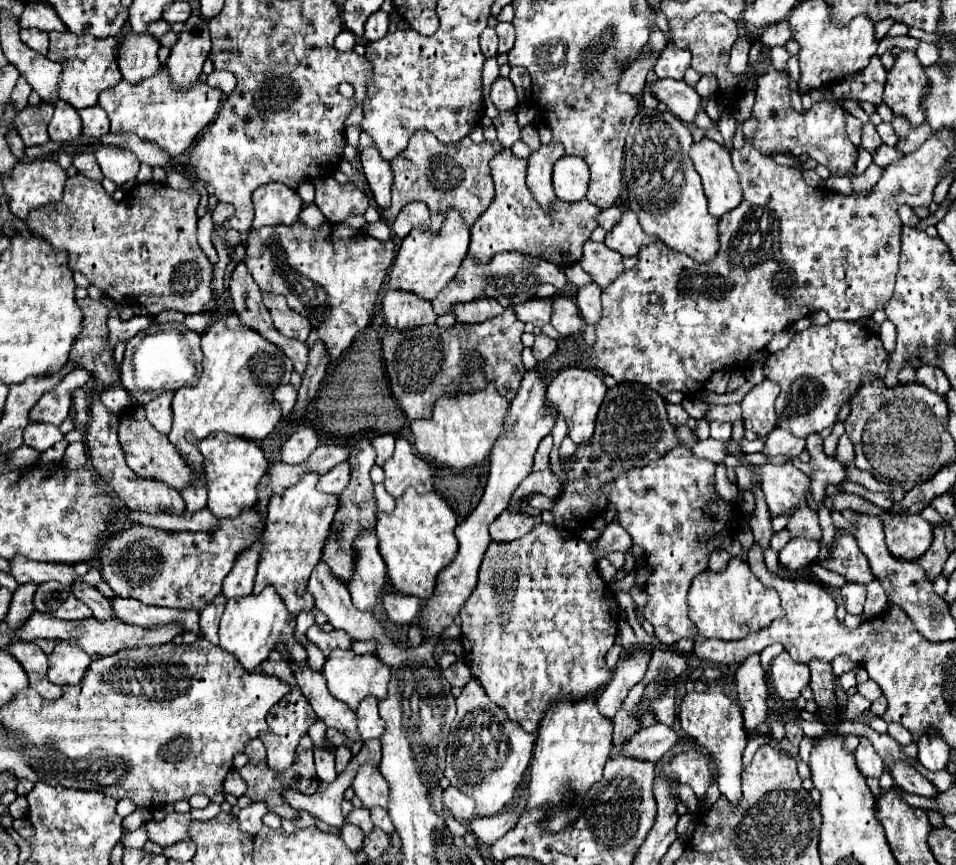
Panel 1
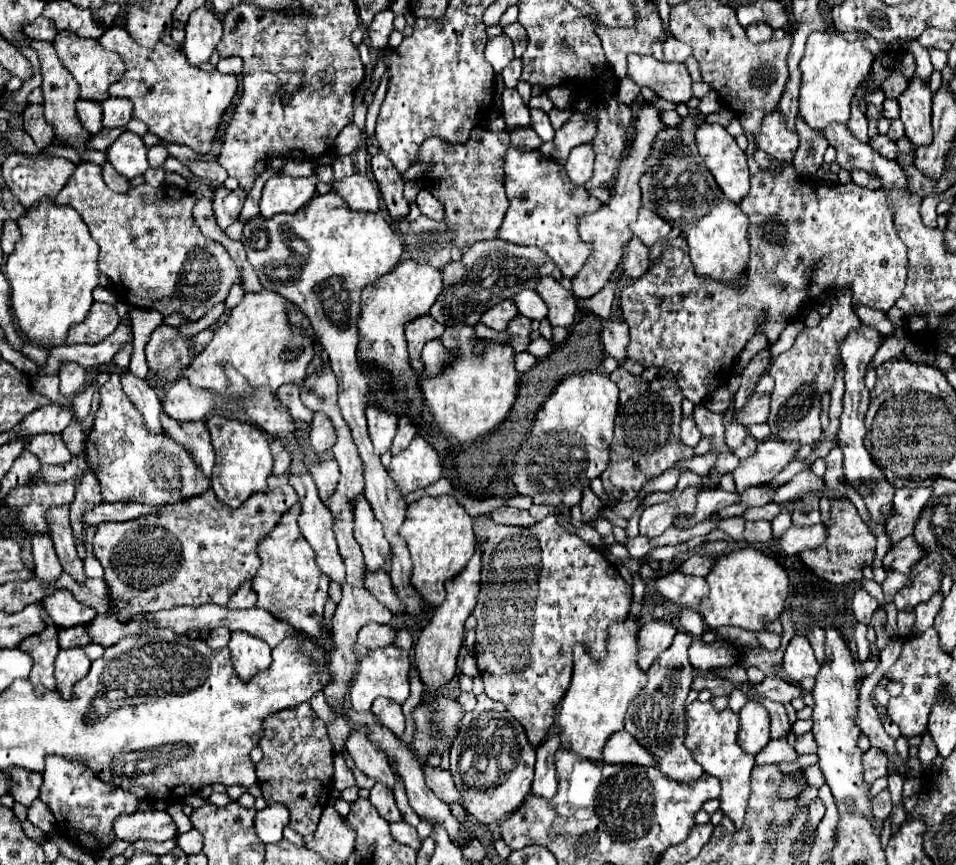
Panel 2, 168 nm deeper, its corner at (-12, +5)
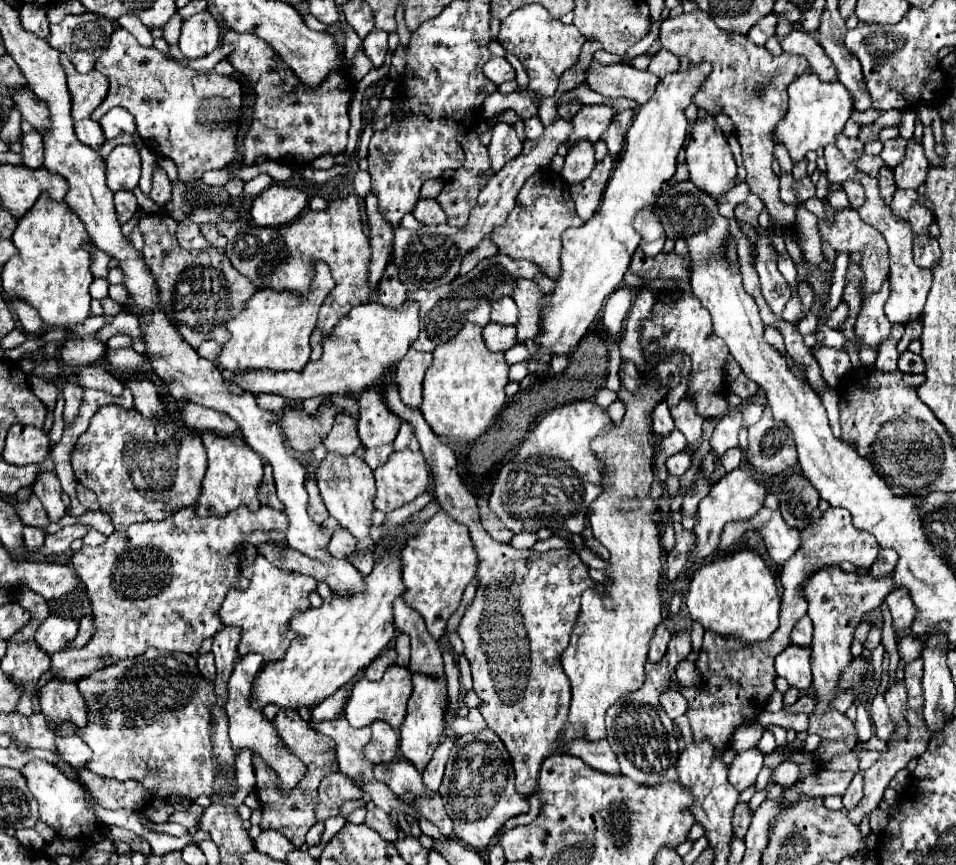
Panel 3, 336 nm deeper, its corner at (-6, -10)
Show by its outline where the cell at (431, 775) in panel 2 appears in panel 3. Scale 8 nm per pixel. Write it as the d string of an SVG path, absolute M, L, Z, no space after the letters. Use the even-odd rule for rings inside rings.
M389 761L375 765L375 779L383 781L395 795L415 793L417 799L435 795L435 791L423 783L421 771L417 771L417 767L413 767L409 761Z

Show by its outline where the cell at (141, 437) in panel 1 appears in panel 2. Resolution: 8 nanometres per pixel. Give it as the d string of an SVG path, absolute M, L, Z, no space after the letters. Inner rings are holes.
M129 370L125 374L121 374L121 384L123 384L123 392L129 396L129 400L135 404L135 408L143 414L143 422L147 426L149 432L161 432L161 400L157 396L157 392L143 380L133 376Z

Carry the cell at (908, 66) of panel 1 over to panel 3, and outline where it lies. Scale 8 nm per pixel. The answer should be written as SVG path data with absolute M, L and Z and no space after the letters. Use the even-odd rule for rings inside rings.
M909 139L905 149L905 159L893 169L897 187L905 187L905 189L921 187L927 177L927 167L929 167L929 161L923 153L923 145L917 143L915 139Z

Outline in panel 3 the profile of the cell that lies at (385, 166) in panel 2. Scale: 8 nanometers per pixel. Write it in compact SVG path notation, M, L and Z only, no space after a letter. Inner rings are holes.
M369 191L365 197L365 209L367 209L367 221L369 221L369 243L373 247L373 255L371 255L371 265L369 265L369 281L371 283L379 283L379 279L383 277L383 271L391 259L393 253L393 225L383 217L383 213L379 211L379 199L375 195L375 191Z

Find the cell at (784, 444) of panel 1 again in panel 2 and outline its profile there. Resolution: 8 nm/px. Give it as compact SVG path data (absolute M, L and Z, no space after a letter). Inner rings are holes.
M775 438L759 442L755 456L743 458L733 470L735 492L743 494L751 486L771 482L793 460L797 450L799 448L795 448L795 444L783 444Z

